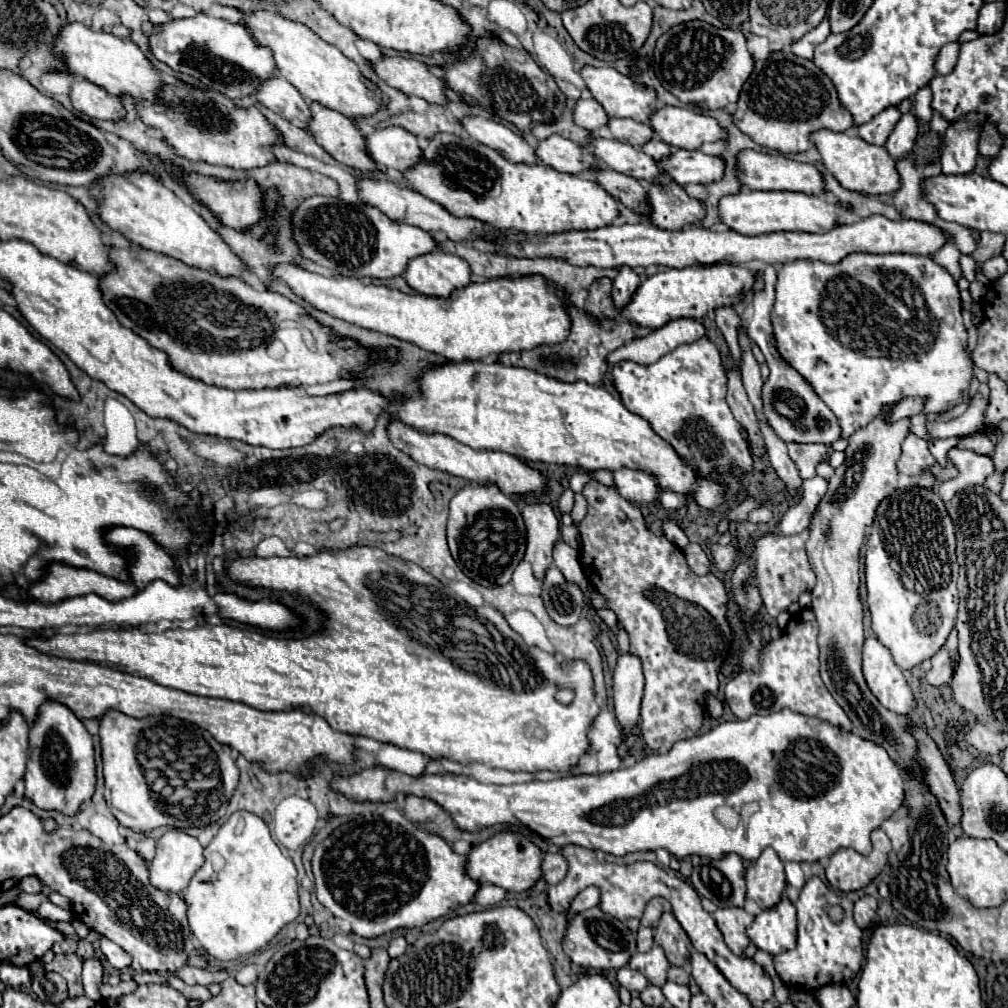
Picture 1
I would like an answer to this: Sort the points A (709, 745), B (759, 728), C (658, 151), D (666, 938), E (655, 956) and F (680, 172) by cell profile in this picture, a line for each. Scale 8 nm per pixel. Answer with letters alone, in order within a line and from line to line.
A B
C
D
E
F

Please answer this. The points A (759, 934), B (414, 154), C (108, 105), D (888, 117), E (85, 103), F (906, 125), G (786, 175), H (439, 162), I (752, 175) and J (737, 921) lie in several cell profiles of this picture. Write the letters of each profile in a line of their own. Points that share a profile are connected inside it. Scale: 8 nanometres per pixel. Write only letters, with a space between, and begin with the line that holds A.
A
B
C E
D
F
G I
H
J

